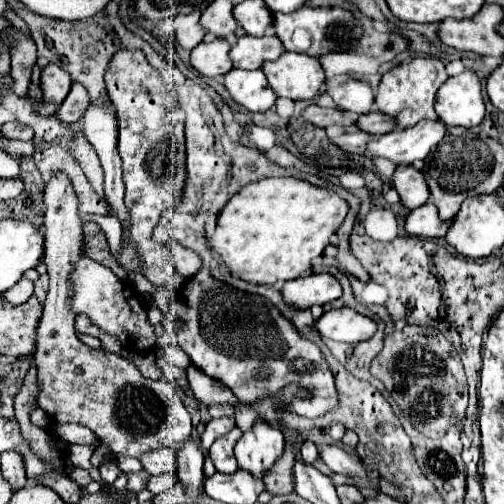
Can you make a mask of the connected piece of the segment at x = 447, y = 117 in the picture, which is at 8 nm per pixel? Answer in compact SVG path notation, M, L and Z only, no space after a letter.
M464 70L462 74L448 78L436 94L434 110L446 126L478 126L484 118L484 100L476 72Z

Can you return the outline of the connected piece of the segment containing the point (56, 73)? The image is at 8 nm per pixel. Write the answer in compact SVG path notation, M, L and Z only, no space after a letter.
M48 64L42 70L42 78L40 78L40 88L44 94L44 102L52 102L56 106L60 106L64 102L64 98L68 96L72 86L72 80L68 76L68 72L56 68L56 64Z

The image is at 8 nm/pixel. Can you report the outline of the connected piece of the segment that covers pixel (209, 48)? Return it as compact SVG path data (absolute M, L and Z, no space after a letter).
M210 40L198 44L190 52L190 64L206 78L216 78L232 70L232 62L228 60L228 40Z

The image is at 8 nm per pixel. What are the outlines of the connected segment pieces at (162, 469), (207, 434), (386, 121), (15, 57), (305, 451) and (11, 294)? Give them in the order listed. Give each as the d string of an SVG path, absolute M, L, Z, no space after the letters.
M160 448L156 452L148 452L148 456L142 456L142 466L150 476L158 474L170 474L178 470L176 462L176 450L174 448Z
M216 418L216 420L210 420L206 424L206 430L202 432L200 436L200 444L204 450L208 450L212 446L214 440L218 440L220 436L226 436L236 424L232 424L232 420L226 420L226 418Z
M370 112L370 114L362 114L358 118L358 128L362 132L368 132L368 134L374 134L374 136L380 136L380 134L388 134L396 128L396 122L380 112Z
M12 28L14 34L14 48L12 48L12 86L10 90L24 98L28 94L28 86L30 86L30 76L32 76L32 68L36 64L36 44L26 38L24 34L20 34L16 28Z
M306 440L306 442L302 444L302 448L300 448L300 456L302 456L302 460L304 460L306 464L318 462L318 450L316 450L316 444L310 442L310 440Z
M20 278L10 290L2 292L1 296L6 302L10 302L12 306L20 306L32 296L32 292L34 292L34 284L30 280L26 280L26 278Z

